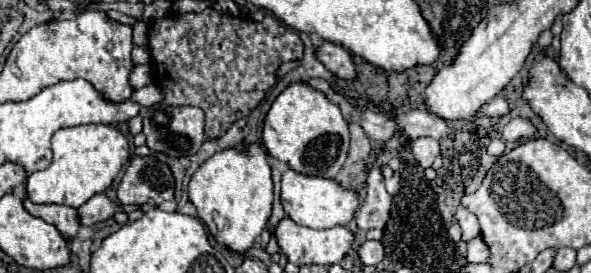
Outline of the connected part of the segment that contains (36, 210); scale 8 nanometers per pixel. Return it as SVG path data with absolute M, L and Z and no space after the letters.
M25 199L25 209L31 215L41 217L43 221L55 225L61 231L61 235L65 235L65 237L75 237L81 227L77 209L67 207L67 205L35 205L29 199Z

